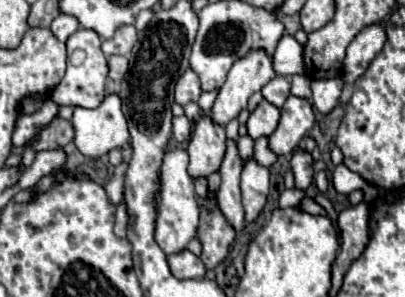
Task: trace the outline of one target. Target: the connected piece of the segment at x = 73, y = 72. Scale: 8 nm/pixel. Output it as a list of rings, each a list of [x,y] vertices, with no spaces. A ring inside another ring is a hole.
[[[76,30],[68,42],[68,68],[64,78],[60,80],[60,86],[56,86],[56,90],[52,92],[52,98],[58,106],[84,106],[84,108],[96,108],[102,100],[104,100],[104,84],[106,84],[106,76],[108,76],[108,64],[106,64],[106,56],[100,50],[100,36],[94,30]],[[74,50],[82,50],[86,56],[80,64],[72,64],[72,54]]]

